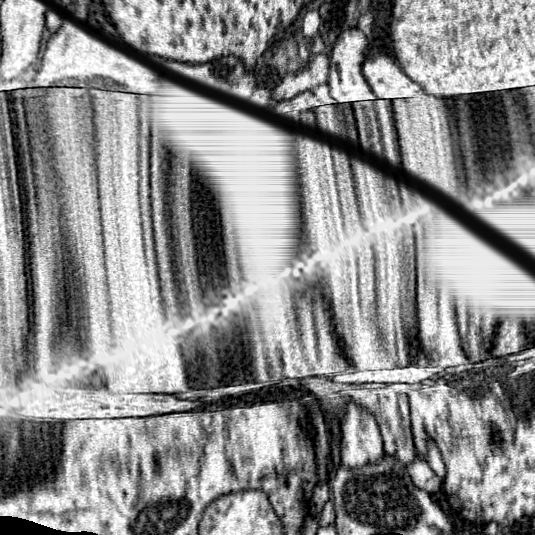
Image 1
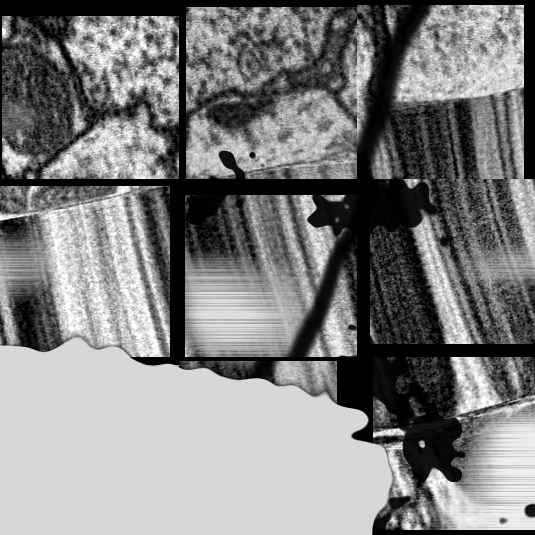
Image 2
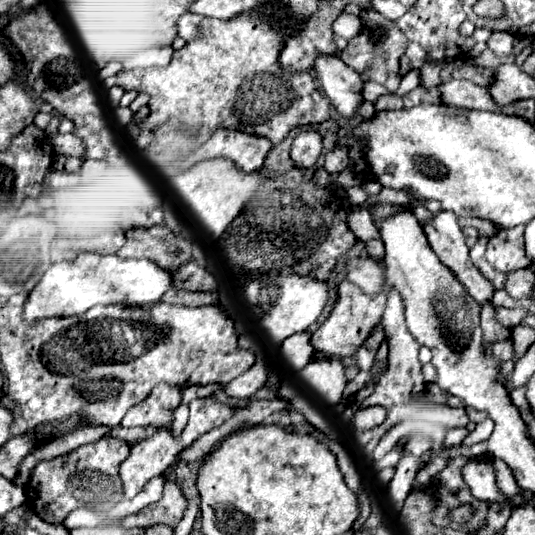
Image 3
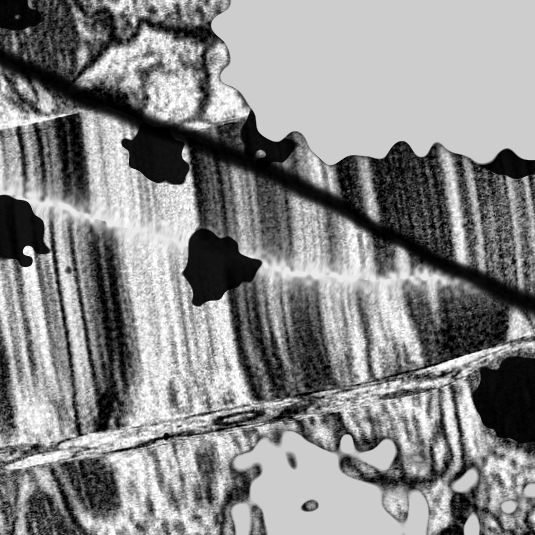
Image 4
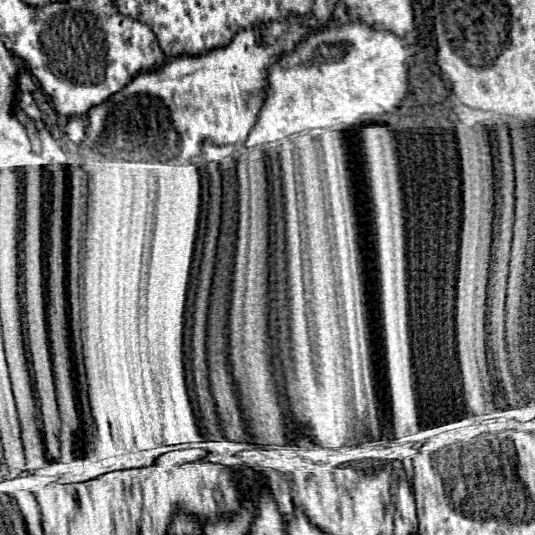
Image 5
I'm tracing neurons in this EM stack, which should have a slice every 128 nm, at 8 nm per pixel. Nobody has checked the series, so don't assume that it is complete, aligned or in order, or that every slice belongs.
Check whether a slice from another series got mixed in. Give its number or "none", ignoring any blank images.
3

